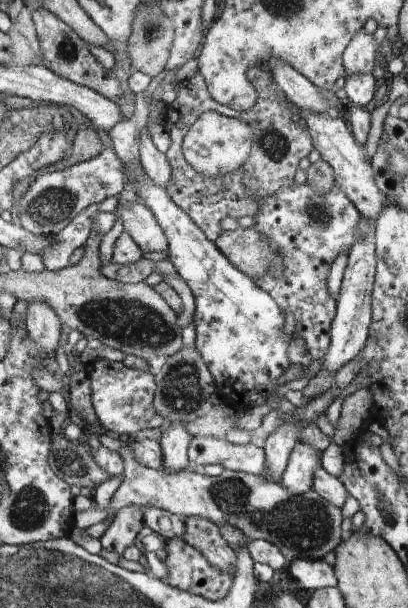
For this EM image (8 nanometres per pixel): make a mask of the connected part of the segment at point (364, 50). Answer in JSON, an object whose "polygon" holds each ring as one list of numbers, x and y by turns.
{"polygon":[[367,31,359,32,344,53,346,76,359,72,367,73,375,67,375,53,378,51,377,41]]}

